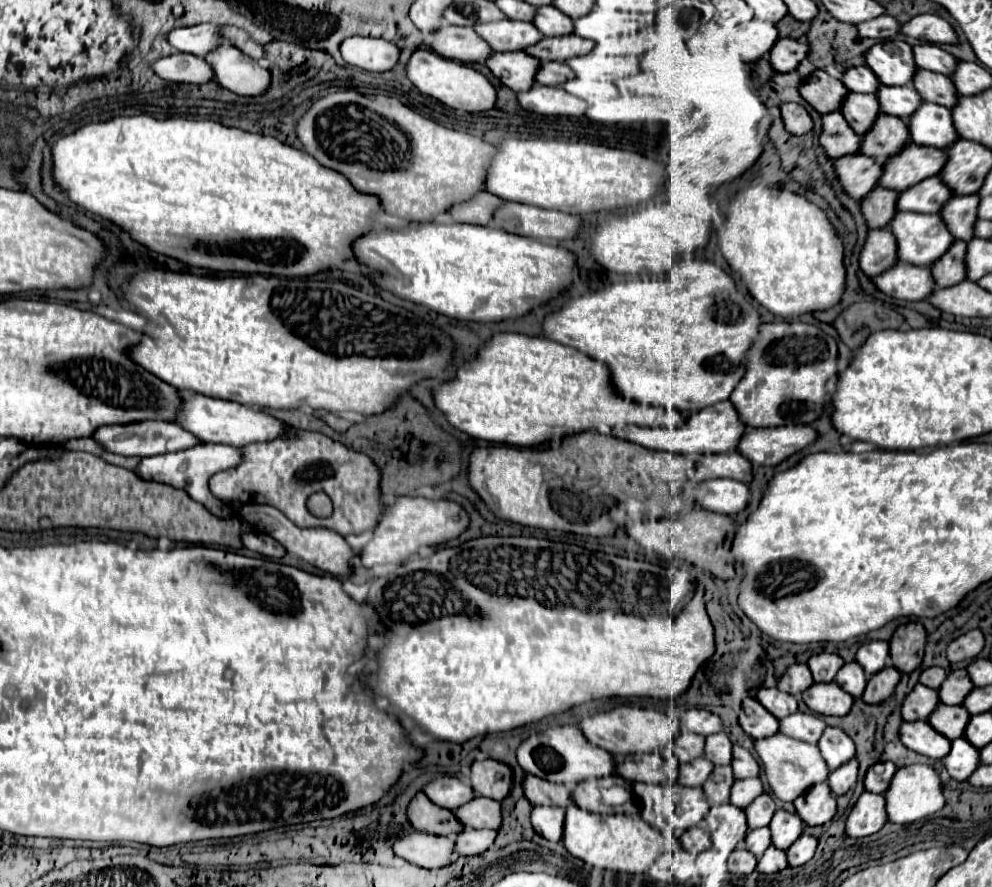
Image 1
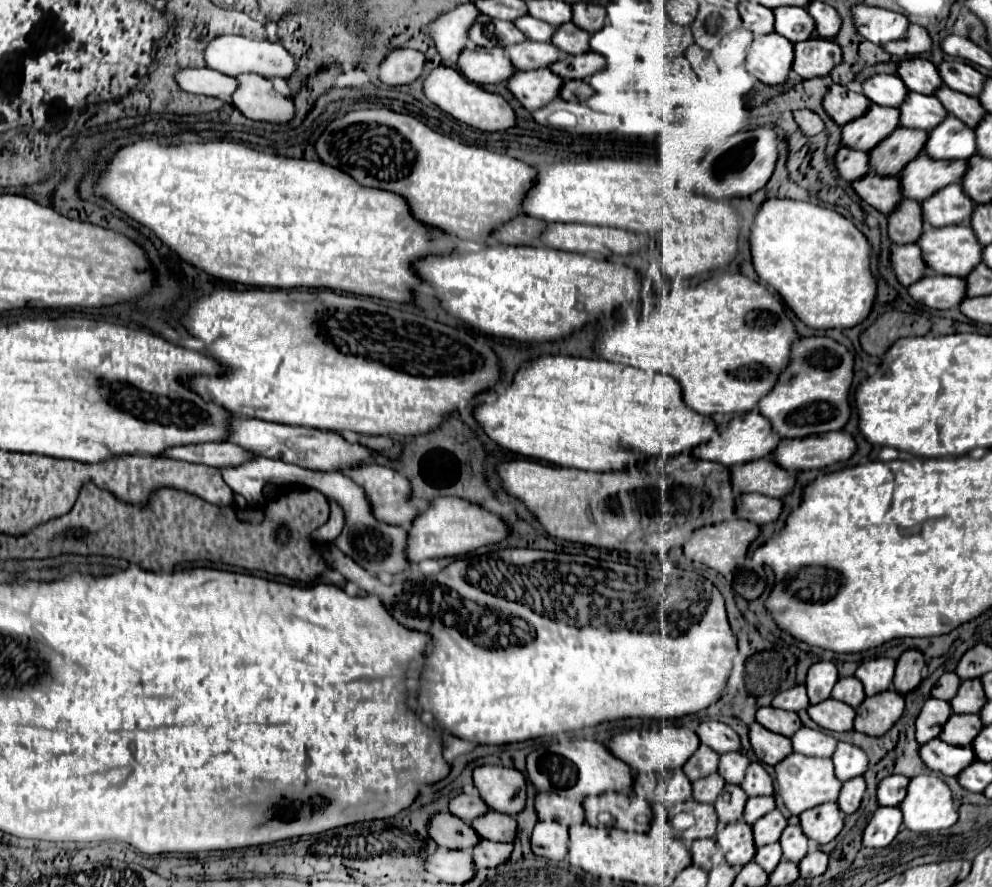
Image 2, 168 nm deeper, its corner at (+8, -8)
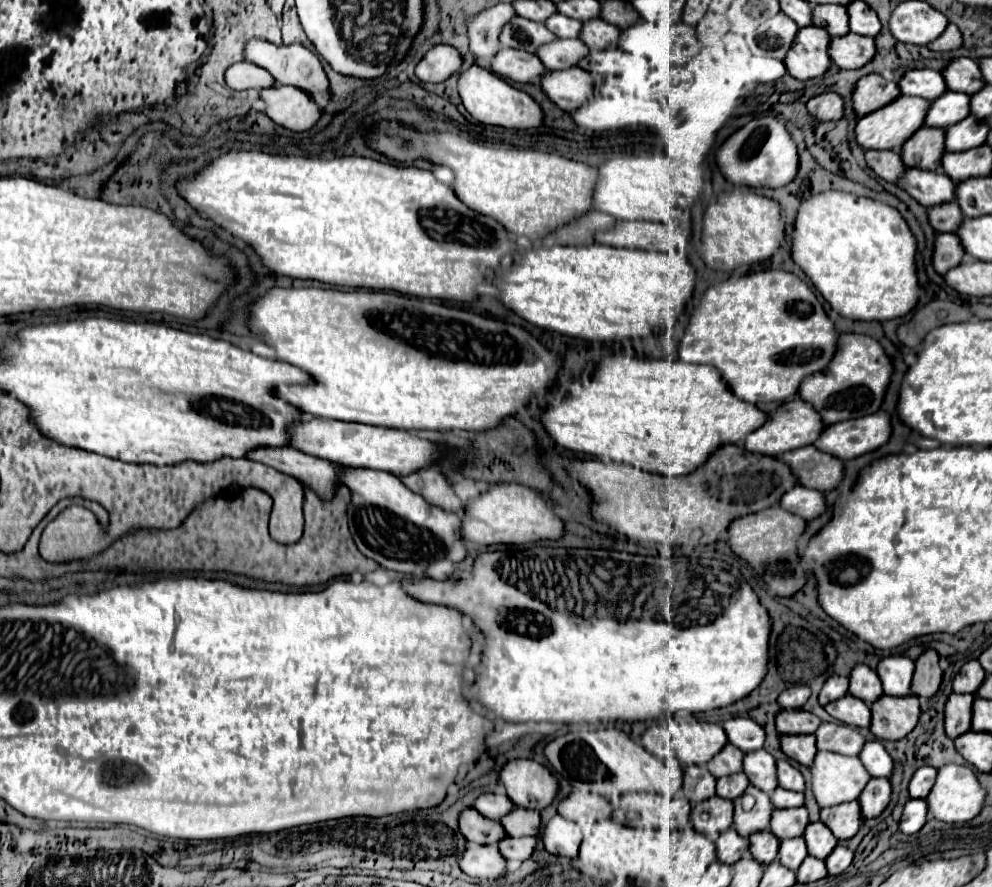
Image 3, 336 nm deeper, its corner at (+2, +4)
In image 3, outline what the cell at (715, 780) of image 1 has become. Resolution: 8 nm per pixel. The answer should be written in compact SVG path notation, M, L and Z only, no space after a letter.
M749 785L741 797L733 799L733 805L735 805L733 827L741 837L769 829L769 817L773 809L769 793L763 793L761 789Z

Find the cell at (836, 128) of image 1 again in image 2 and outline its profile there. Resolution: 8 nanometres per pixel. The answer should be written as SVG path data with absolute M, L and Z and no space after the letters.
M841 147L837 151L835 163L837 163L837 169L839 169L841 177L845 177L849 183L853 183L853 181L871 173L869 153L865 153L865 151L853 151L853 149Z

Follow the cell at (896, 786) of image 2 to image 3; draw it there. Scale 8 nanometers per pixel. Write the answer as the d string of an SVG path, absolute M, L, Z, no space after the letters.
M919 767L915 769L909 785L907 785L907 791L909 791L909 797L915 797L915 799L923 799L929 789L931 789L931 781L935 779L935 773L937 769L931 769L931 767Z

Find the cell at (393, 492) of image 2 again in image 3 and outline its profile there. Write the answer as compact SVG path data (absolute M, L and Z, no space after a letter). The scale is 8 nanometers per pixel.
M433 467L413 471L409 475L397 475L399 481L417 495L435 507L441 507L447 513L459 513L459 505L463 503L449 487L447 479Z

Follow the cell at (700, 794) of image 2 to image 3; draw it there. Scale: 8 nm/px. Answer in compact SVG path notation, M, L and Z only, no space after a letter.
M733 773L727 777L717 779L717 795L723 799L735 799L743 789L749 785L749 779L745 773Z

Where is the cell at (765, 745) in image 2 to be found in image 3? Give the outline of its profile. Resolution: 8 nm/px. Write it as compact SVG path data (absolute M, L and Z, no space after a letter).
M779 735L779 743L781 751L801 765L811 765L811 757L817 753L813 735Z

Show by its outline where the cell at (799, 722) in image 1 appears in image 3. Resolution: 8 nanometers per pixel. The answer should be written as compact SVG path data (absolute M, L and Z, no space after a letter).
M821 723L815 737L819 751L833 751L841 755L859 755L865 743L857 729L843 723Z

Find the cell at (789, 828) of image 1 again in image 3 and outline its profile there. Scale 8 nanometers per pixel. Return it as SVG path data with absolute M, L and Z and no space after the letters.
M819 821L819 823L809 823L803 831L803 839L807 843L809 855L823 859L831 849L837 845L837 837Z

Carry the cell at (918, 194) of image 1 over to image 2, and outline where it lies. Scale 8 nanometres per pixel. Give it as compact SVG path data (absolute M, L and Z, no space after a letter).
M949 185L937 191L933 197L921 203L923 219L931 227L947 227L969 223L969 213L973 213L975 201L965 197L961 185Z

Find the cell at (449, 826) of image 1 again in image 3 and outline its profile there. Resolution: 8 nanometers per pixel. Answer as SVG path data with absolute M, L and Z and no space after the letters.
M471 807L461 811L459 831L467 841L481 843L481 845L497 843L497 841L501 841L501 837L505 837L505 829L497 821L483 817L481 813L477 813Z

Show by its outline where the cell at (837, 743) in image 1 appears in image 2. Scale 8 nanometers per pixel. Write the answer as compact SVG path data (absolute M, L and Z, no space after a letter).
M839 743L833 755L835 773L841 781L861 777L869 767L869 757L863 753L863 749L853 747L849 743Z

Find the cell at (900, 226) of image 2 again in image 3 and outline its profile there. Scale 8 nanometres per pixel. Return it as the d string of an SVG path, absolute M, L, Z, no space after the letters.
M953 201L927 207L927 217L929 217L931 227L939 233L943 233L943 231L953 233L959 227L959 221L961 221L959 207Z

